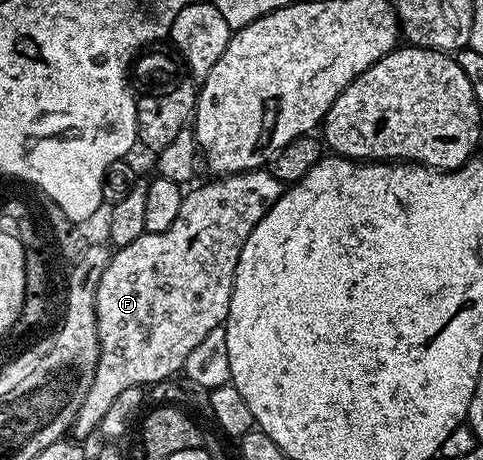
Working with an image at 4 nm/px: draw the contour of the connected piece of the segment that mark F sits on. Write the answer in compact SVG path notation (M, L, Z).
M261 169L258 171L243 171L237 175L226 175L213 178L212 183L204 183L201 187L189 190L182 201L182 209L178 209L178 217L162 233L146 233L138 237L138 241L130 241L130 245L115 248L111 252L106 269L98 281L98 293L96 294L96 320L98 321L98 337L100 338L100 356L96 366L96 376L90 385L90 391L86 393L86 401L82 401L82 407L78 409L76 420L72 422L70 431L77 440L84 441L91 431L95 432L99 428L102 417L106 417L106 409L110 409L110 404L116 400L121 393L131 387L147 388L148 383L160 383L163 379L168 379L171 375L179 376L184 370L186 357L190 357L190 352L209 335L213 329L225 326L228 322L228 310L230 309L230 297L232 296L232 286L236 280L236 270L238 269L238 257L242 253L242 245L246 245L246 237L254 233L254 225L266 217L266 213L285 193L285 184L278 181L278 177L272 175L271 170Z

